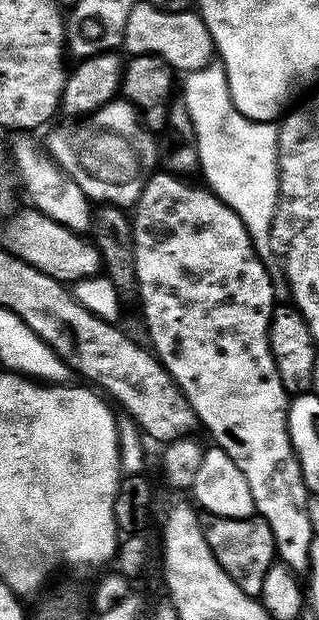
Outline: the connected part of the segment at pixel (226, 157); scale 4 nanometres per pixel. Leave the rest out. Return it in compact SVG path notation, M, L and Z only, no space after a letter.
M219 61L208 64L201 70L189 71L183 79L185 81L182 85L184 95L182 102L194 122L200 171L205 179L203 182L231 211L238 213L238 217L246 225L248 236L256 245L257 252L264 253L264 250L272 247L270 241L272 220L278 214L278 200L281 198L277 124L248 119L236 110L228 88L228 76L224 71L224 64Z

